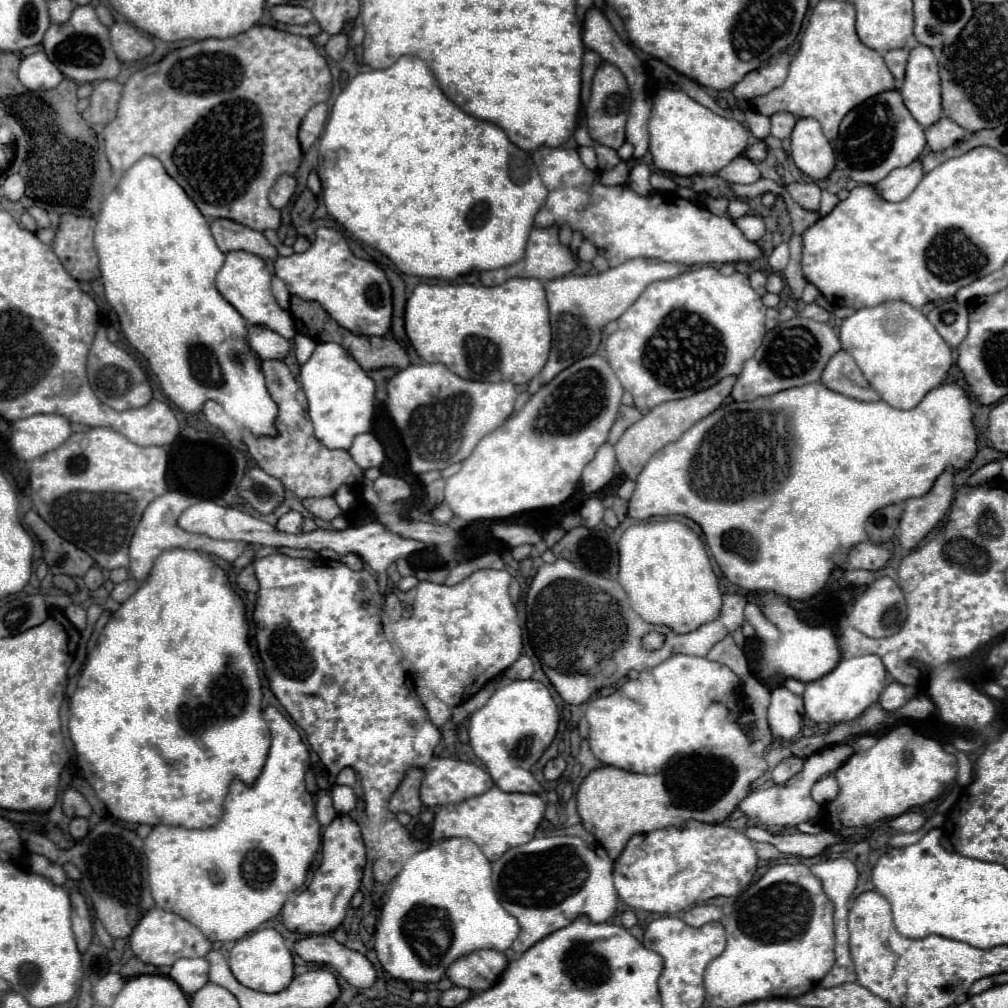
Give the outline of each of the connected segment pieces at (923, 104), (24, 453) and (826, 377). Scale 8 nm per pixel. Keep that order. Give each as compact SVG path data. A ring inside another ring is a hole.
M918 43L910 49L906 79L900 87L900 95L912 117L924 129L930 127L934 119L940 119L942 103L940 103L938 61L930 47Z
M32 415L12 423L10 445L20 459L30 461L60 447L70 433L70 423L62 415Z
M838 351L836 355L832 355L832 359L822 371L820 381L828 389L842 393L846 397L858 399L858 401L878 401L880 399L880 395L870 387L870 383L866 383L862 371L858 369L854 359L846 351Z

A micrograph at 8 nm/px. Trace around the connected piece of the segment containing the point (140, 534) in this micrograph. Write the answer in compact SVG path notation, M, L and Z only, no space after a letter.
M168 491L166 495L156 497L146 507L146 511L144 511L136 531L134 531L134 537L130 541L130 575L134 579L138 579L138 581L140 579L148 579L150 569L152 569L156 557L162 555L168 549L192 549L192 551L200 551L200 553L206 553L206 555L216 555L216 557L220 557L224 561L234 561L248 547L248 543L242 543L242 541L212 539L212 537L206 537L206 535L200 535L200 533L188 533L182 527L178 527L178 517L190 505L194 505L196 501L198 501L196 497L184 495L180 491Z

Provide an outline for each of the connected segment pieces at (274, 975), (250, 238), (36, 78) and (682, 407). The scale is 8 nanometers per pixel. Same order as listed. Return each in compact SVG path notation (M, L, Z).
M270 927L258 929L252 935L238 939L228 955L228 965L234 973L234 977L242 985L246 985L254 991L262 991L262 993L278 993L278 991L286 989L294 977L292 953L288 951L284 937L276 929L270 929Z
M212 219L210 229L212 229L216 245L224 253L242 249L242 251L254 253L262 259L278 257L276 249L266 241L266 237L260 231L254 231L242 223L236 223L232 219Z
M36 51L22 59L18 79L28 89L54 89L64 75L58 71L58 67L54 67L54 63L50 63L50 59L46 59L44 51Z
M728 375L726 379L718 381L714 387L708 387L704 391L698 391L686 399L676 399L676 401L666 401L666 403L660 403L658 407L650 409L640 421L636 421L634 425L630 425L624 435L620 437L620 441L616 443L616 459L618 459L618 465L622 467L624 475L628 479L636 479L638 473L642 471L642 467L648 463L648 459L660 451L666 443L672 443L674 439L678 439L684 431L688 431L694 423L698 423L700 419L704 419L706 415L710 415L712 411L716 411L722 401L730 395L732 387L734 387L734 381L736 377L734 375Z

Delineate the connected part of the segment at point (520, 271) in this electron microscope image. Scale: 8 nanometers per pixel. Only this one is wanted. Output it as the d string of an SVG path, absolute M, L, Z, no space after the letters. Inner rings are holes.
M558 227L532 229L524 257L518 263L508 265L508 267L502 267L502 269L496 269L496 271L482 271L480 281L486 287L502 285L506 279L512 279L512 277L534 277L534 279L540 279L540 281L550 281L550 279L558 279L562 275L568 275L570 271L574 271L574 267L576 267L576 259L572 257L570 249L564 247L558 241Z

